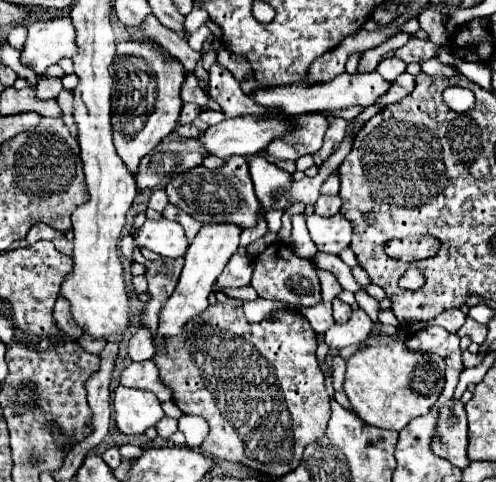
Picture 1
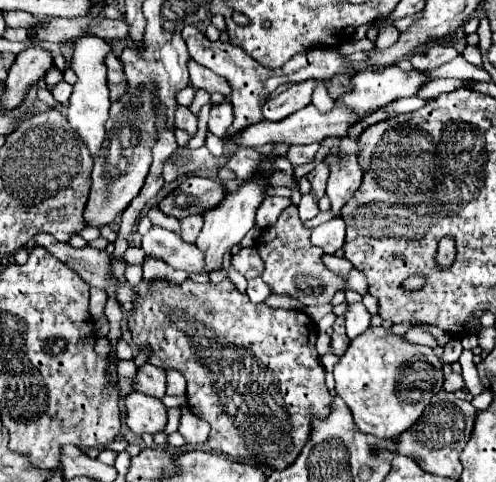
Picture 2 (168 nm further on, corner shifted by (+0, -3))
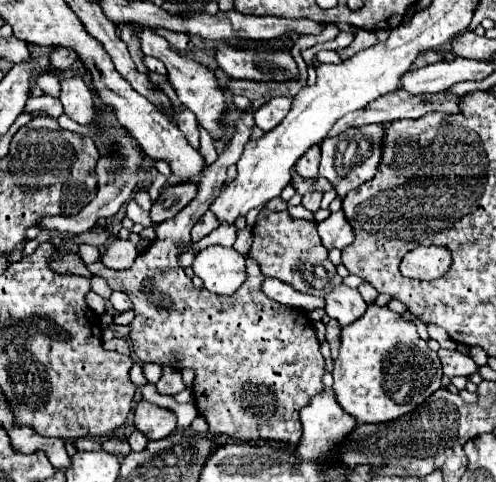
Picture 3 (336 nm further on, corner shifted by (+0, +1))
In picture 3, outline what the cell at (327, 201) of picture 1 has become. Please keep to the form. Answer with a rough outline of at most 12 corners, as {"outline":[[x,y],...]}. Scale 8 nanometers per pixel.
{"outline":[[382,125],[322,141],[320,175],[340,199],[378,167]]}

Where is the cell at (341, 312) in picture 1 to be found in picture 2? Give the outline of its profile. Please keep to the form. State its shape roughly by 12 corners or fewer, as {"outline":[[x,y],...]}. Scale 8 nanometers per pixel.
{"outline":[[336,317],[330,353],[340,357],[350,339],[344,331],[344,317]]}

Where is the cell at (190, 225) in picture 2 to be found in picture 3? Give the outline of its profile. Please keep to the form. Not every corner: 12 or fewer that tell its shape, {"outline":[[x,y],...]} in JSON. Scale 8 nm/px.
{"outline":[[206,211],[192,227],[192,241],[200,241],[218,227],[214,213]]}

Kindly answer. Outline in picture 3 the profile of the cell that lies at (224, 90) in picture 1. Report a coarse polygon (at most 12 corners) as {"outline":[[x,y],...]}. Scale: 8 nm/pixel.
{"outline":[[272,97],[254,113],[262,131],[288,115],[292,99]]}

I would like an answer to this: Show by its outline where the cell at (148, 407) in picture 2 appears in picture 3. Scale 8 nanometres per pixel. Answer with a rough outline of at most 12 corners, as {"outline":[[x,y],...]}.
{"outline":[[142,399],[134,427],[150,439],[176,429],[170,409]]}

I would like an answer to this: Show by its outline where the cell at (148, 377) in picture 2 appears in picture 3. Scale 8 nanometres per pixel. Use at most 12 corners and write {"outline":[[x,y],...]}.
{"outline":[[163,366],[158,393],[176,395],[184,389],[180,371]]}

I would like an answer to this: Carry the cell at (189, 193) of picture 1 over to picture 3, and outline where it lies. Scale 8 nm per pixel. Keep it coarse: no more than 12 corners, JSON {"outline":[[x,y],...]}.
{"outline":[[196,183],[160,193],[150,209],[154,223],[182,211],[198,193]]}

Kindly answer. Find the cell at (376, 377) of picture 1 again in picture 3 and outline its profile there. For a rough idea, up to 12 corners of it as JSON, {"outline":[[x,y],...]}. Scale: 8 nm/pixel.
{"outline":[[368,305],[332,375],[358,423],[394,421],[442,387],[416,325]]}

